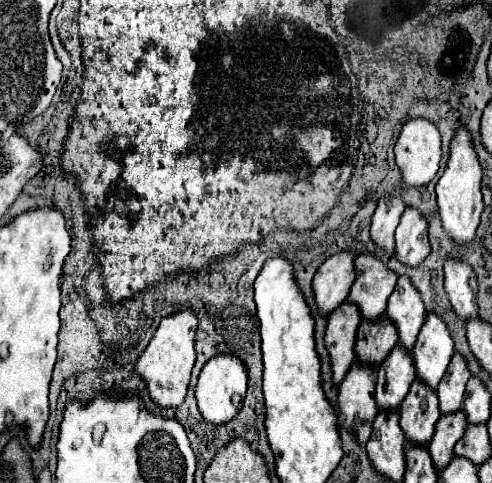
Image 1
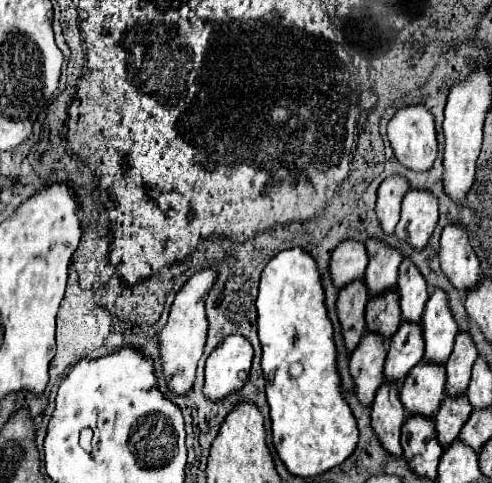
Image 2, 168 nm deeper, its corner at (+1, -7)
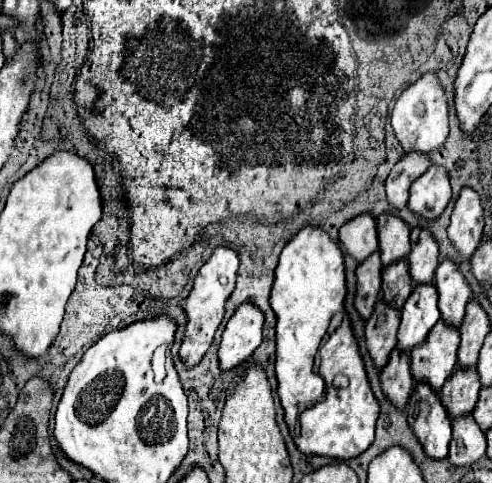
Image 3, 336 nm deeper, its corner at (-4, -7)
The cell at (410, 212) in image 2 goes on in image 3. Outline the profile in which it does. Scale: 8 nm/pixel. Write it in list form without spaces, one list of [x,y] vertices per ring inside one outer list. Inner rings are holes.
[[[432,165],[410,187],[408,209],[420,219],[434,221],[446,209],[450,197],[452,197],[452,191],[450,191],[448,175],[442,171],[442,167]]]

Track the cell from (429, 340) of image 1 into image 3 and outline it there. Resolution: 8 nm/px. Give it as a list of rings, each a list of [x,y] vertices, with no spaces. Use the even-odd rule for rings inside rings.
[[[442,261],[438,265],[434,285],[438,289],[438,309],[442,313],[442,321],[448,327],[458,329],[464,321],[466,303],[472,297],[470,285],[452,261]]]

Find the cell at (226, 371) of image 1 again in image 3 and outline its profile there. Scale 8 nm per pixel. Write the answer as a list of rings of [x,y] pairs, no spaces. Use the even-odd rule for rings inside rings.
[[[252,303],[240,305],[236,309],[224,329],[222,343],[218,347],[218,361],[224,373],[240,367],[254,355],[262,343],[262,325],[264,315],[258,307],[252,307]]]

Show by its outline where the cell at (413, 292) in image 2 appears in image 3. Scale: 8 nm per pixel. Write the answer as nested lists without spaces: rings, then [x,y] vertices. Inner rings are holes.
[[[422,227],[412,229],[410,241],[412,241],[412,251],[408,255],[410,277],[414,285],[430,285],[434,281],[434,271],[438,267],[438,245],[434,237]]]

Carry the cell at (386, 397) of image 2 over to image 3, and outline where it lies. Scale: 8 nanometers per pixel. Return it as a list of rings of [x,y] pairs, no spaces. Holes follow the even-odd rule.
[[[394,349],[388,365],[380,373],[380,385],[390,403],[398,409],[404,409],[414,389],[414,381],[410,379],[410,357]]]

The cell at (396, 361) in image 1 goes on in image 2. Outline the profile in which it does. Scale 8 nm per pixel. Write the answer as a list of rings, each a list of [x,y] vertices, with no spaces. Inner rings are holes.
[[[401,323],[397,333],[389,339],[385,377],[389,381],[401,383],[409,369],[421,361],[421,351],[425,351],[421,327],[413,327],[413,323]]]

